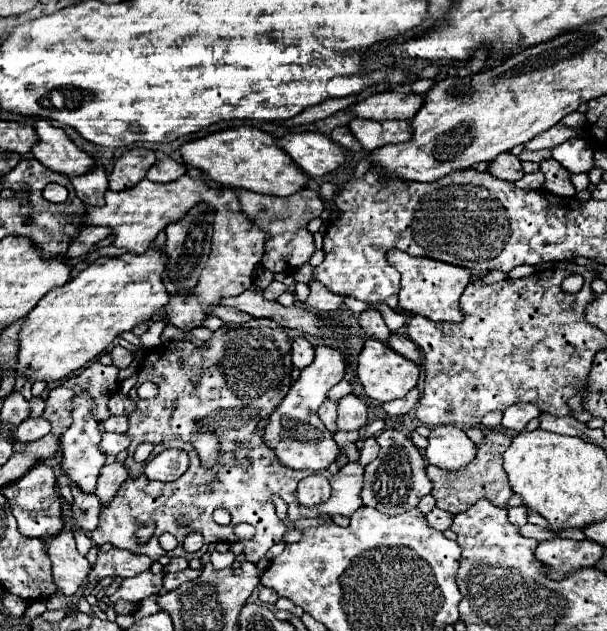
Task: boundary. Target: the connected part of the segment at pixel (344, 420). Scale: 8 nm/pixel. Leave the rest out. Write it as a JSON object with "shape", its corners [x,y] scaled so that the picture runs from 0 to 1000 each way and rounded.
{"shape":[[[572,624],[555,637],[555,678],[558,681],[595,681],[605,672],[605,640],[585,628]]]}

